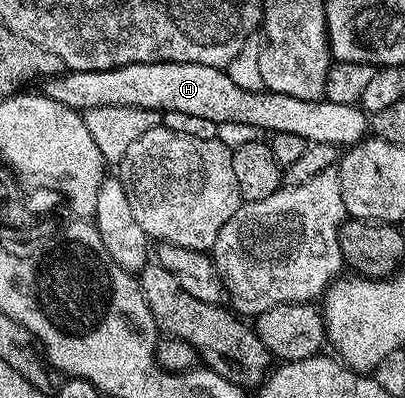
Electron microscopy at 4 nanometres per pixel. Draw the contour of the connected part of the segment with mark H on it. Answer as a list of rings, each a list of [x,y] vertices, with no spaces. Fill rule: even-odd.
[[[148,62],[147,64],[127,64],[114,70],[96,70],[83,72],[69,70],[61,72],[58,78],[53,78],[43,88],[43,94],[51,100],[63,104],[67,108],[84,112],[100,106],[126,106],[127,108],[143,108],[156,110],[161,114],[167,112],[188,112],[190,116],[200,116],[218,124],[230,122],[233,126],[254,126],[257,130],[269,130],[270,135],[279,132],[291,132],[294,136],[303,136],[308,144],[318,142],[338,148],[356,146],[364,141],[371,130],[371,118],[357,104],[335,104],[328,100],[299,100],[293,96],[243,90],[235,80],[220,66],[207,64],[191,64],[190,62]]]

